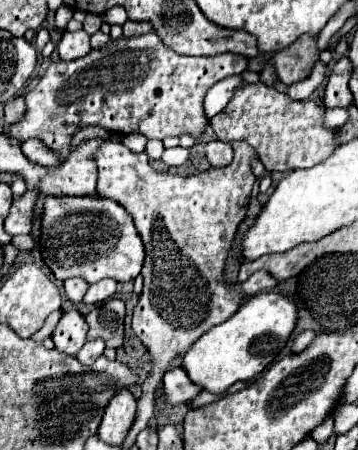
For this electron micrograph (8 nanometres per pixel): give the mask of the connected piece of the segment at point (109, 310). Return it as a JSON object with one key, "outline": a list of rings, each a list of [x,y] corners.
{"outline":[[[110,299],[102,303],[86,315],[86,323],[90,325],[88,339],[106,337],[106,333],[110,333],[110,347],[120,349],[124,343],[124,301]]]}

